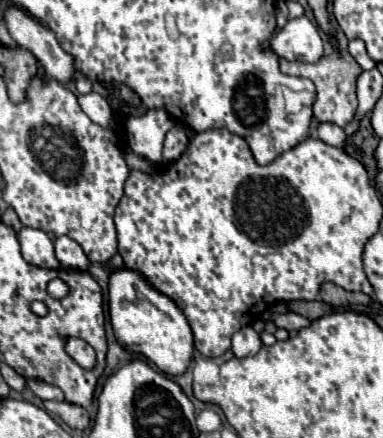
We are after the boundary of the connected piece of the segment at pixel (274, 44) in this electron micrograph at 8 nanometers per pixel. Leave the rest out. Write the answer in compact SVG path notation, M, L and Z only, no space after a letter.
M308 16L288 20L284 28L276 30L270 38L270 50L286 60L318 62L322 58L322 40L316 24Z

